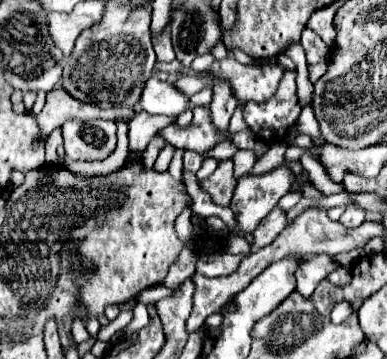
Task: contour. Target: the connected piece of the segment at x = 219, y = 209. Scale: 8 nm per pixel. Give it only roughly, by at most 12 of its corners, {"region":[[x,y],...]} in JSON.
{"region":[[184,172],[186,190],[200,216],[218,216],[231,233],[252,245],[252,234],[242,232],[230,208],[218,206],[200,188],[192,172]]}

